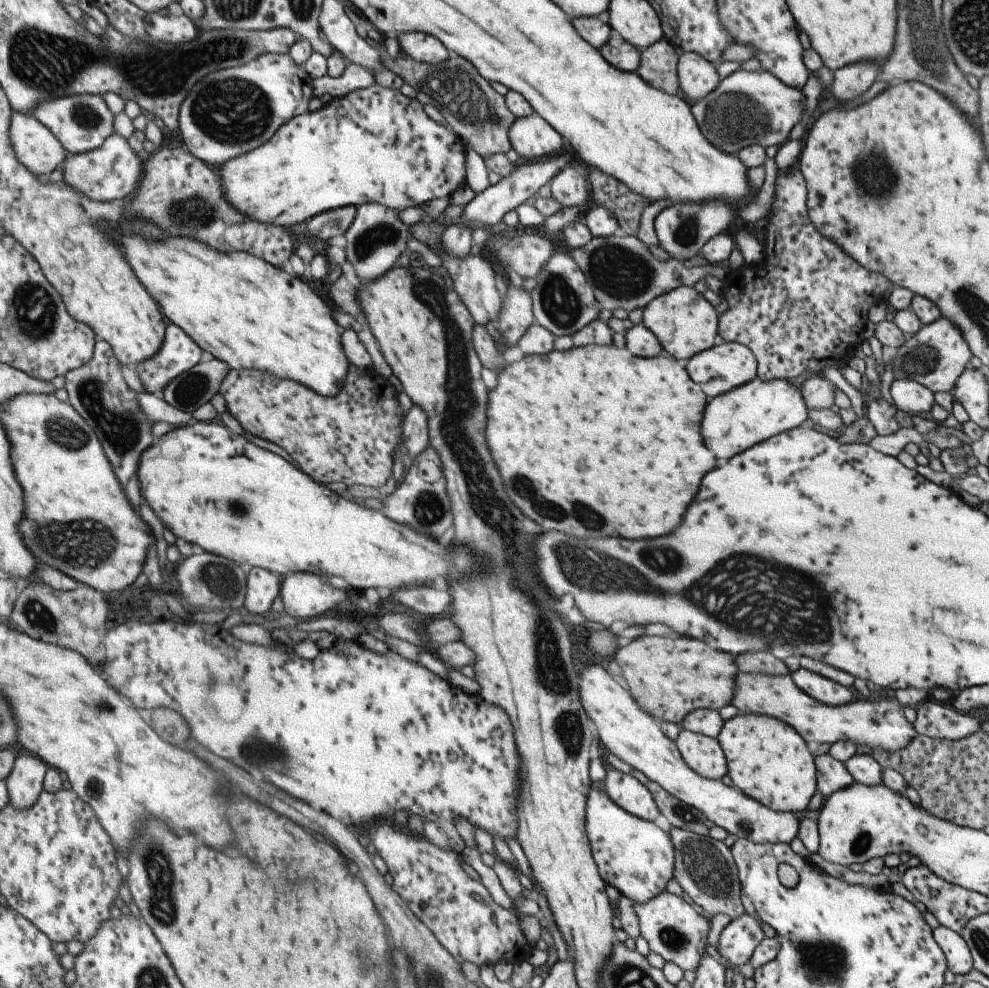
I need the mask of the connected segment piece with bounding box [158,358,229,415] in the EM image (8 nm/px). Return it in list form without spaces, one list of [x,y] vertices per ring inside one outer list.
[[[212,358],[194,364],[178,374],[159,391],[158,395],[170,405],[191,413],[217,394],[229,368]]]

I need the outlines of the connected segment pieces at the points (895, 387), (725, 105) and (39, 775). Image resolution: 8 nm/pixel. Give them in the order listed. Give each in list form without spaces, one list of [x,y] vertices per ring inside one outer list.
[[[893,379],[889,392],[893,405],[908,414],[927,412],[935,403],[933,392],[913,379]]]
[[[738,70],[723,78],[717,86],[691,106],[691,114],[699,126],[701,112],[701,134],[715,148],[733,154],[749,145],[779,146],[788,138],[788,133],[806,117],[803,94],[778,81],[764,70],[747,72]]]
[[[37,756],[15,757],[11,772],[4,780],[9,803],[18,809],[33,806],[42,791],[42,780],[48,768]]]

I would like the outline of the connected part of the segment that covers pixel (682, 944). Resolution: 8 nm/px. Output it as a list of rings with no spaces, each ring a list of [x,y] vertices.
[[[667,891],[644,903],[633,903],[640,935],[647,941],[649,949],[659,954],[665,962],[673,962],[681,970],[695,970],[701,955],[704,955],[706,936],[709,930],[705,918],[693,910],[682,897]]]

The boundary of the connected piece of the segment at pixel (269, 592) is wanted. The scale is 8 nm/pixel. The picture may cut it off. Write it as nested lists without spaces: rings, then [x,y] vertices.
[[[251,568],[246,574],[246,593],[242,606],[253,614],[265,614],[280,593],[281,576],[264,568]]]

